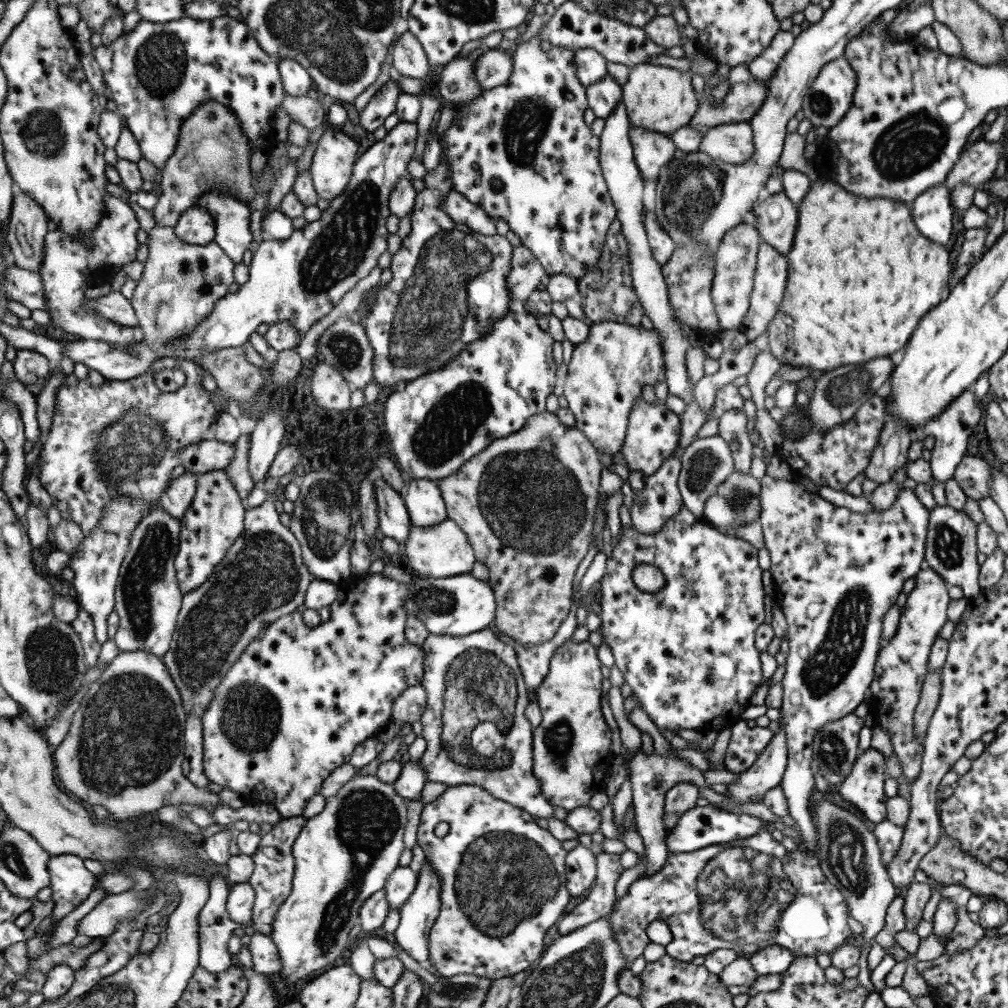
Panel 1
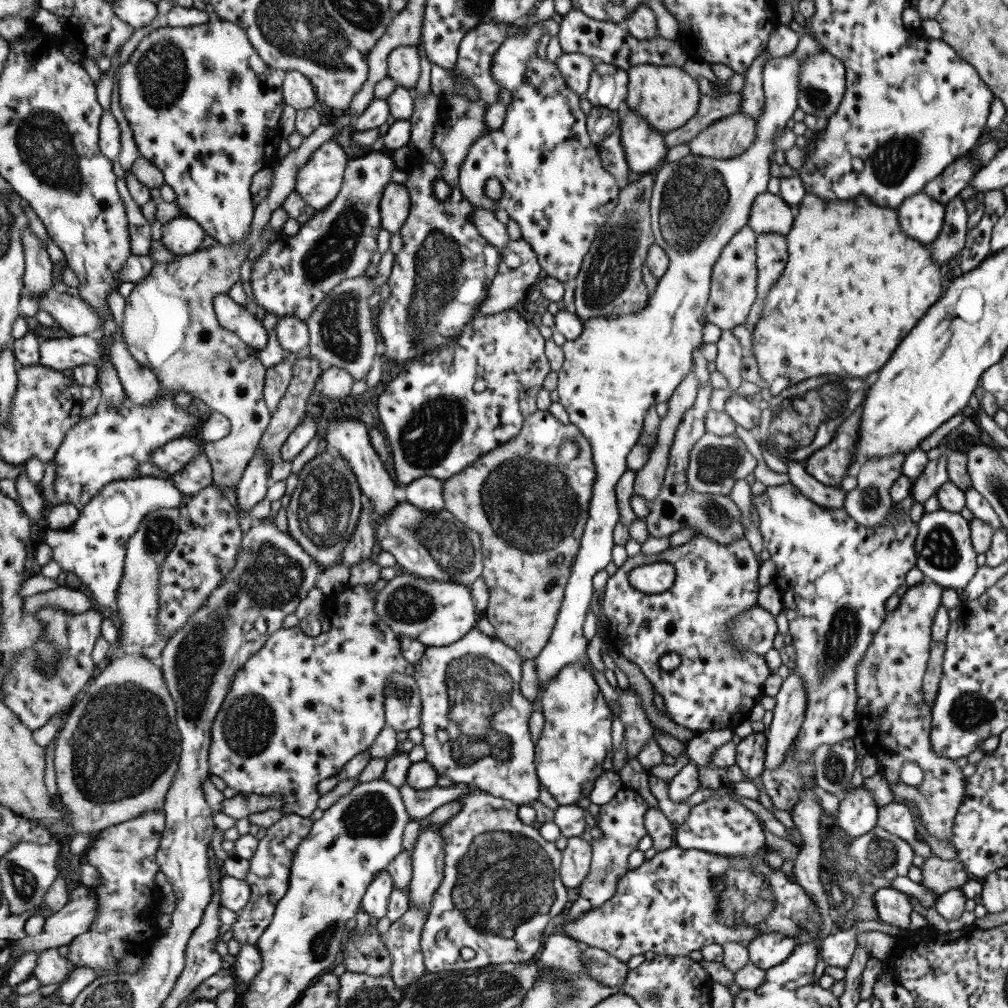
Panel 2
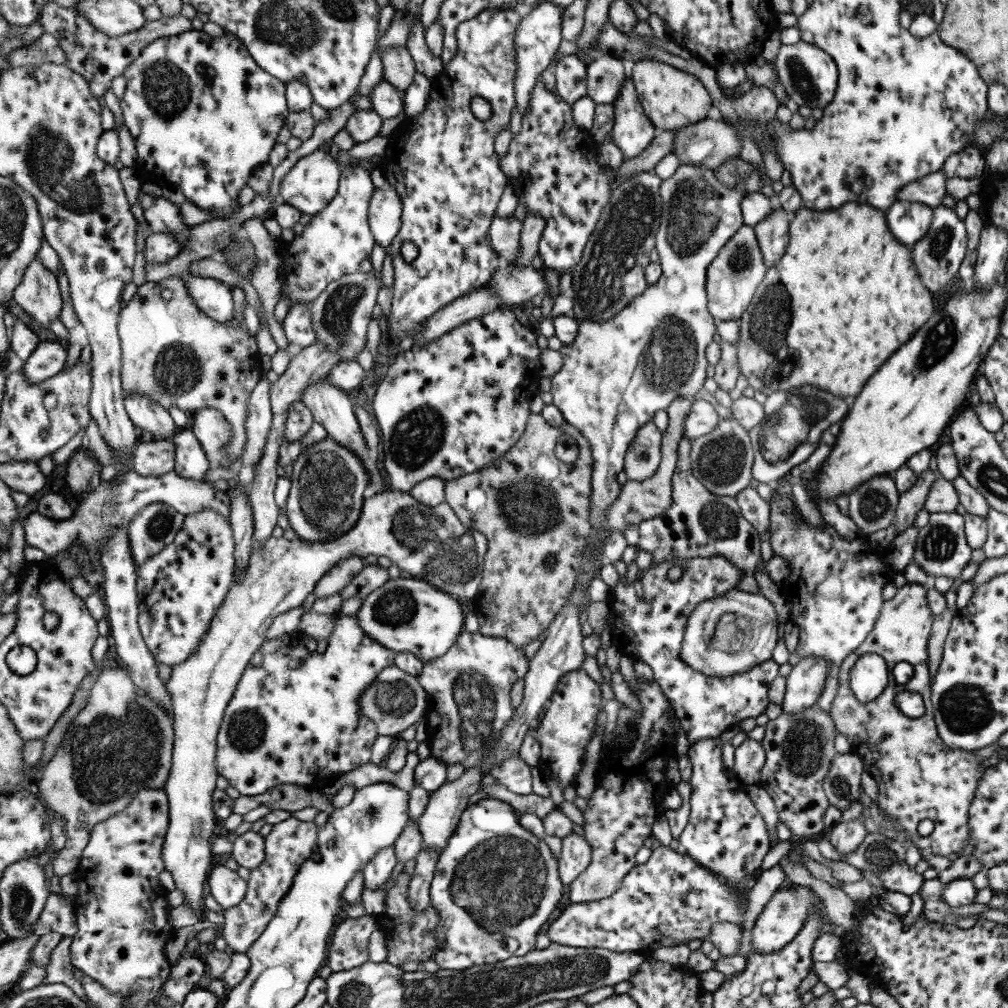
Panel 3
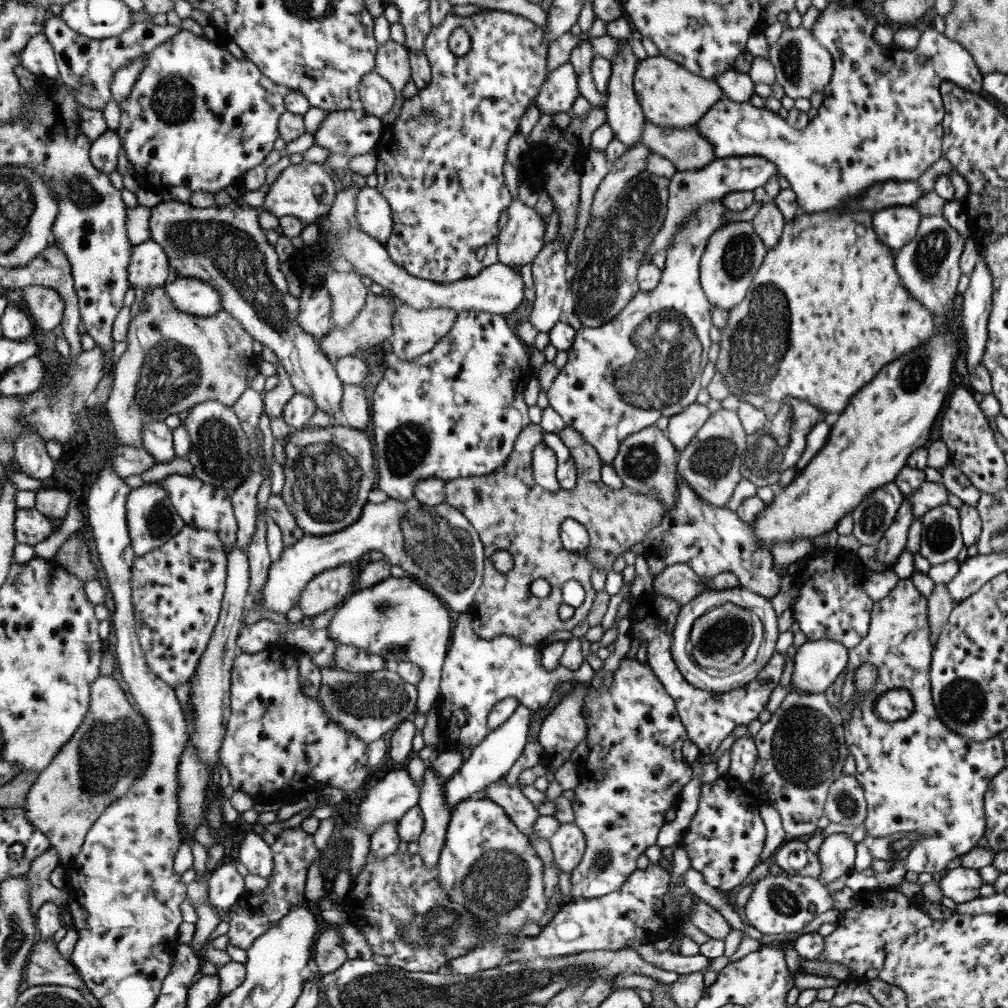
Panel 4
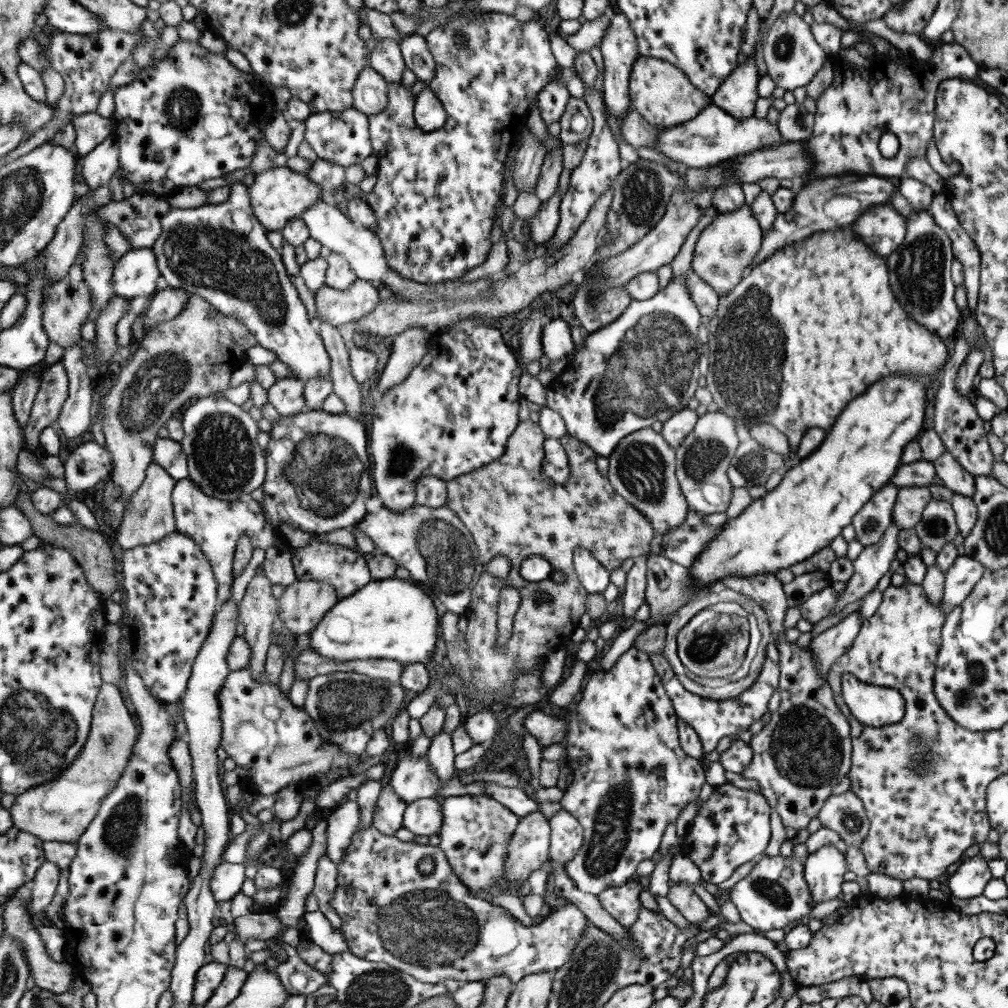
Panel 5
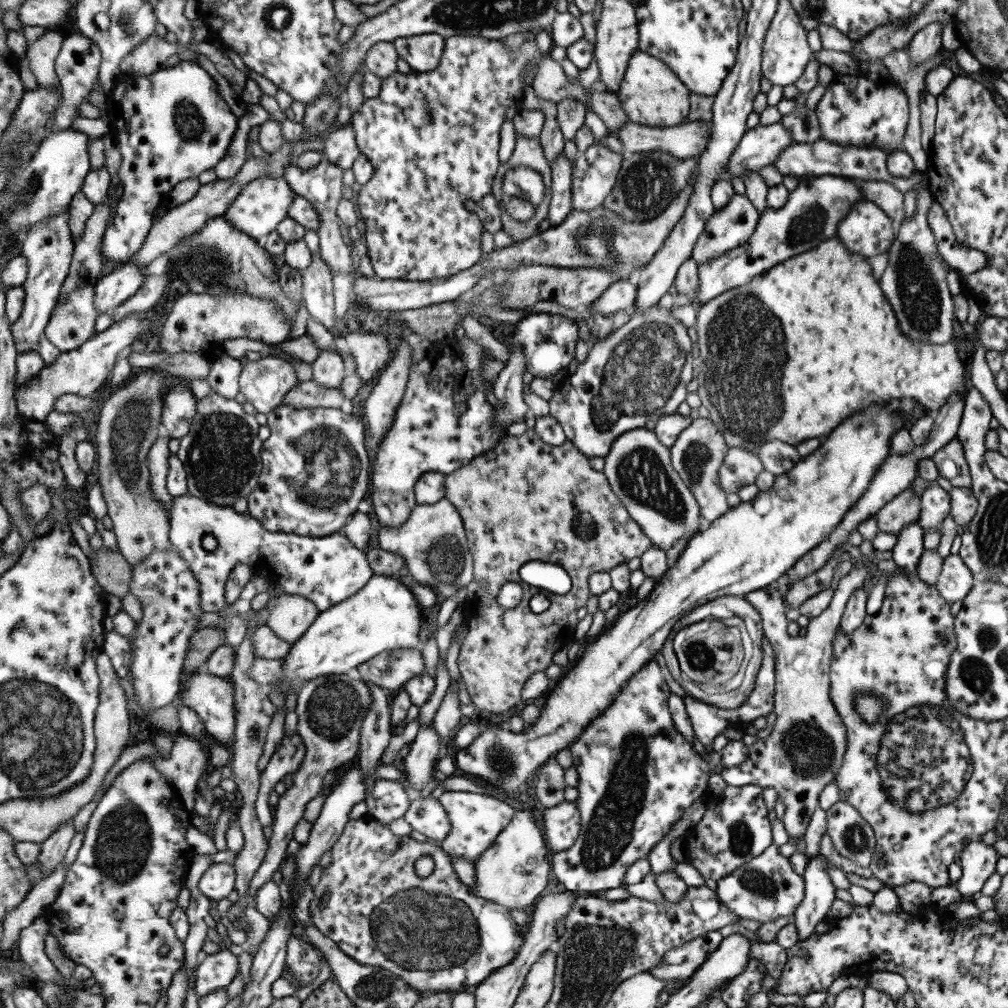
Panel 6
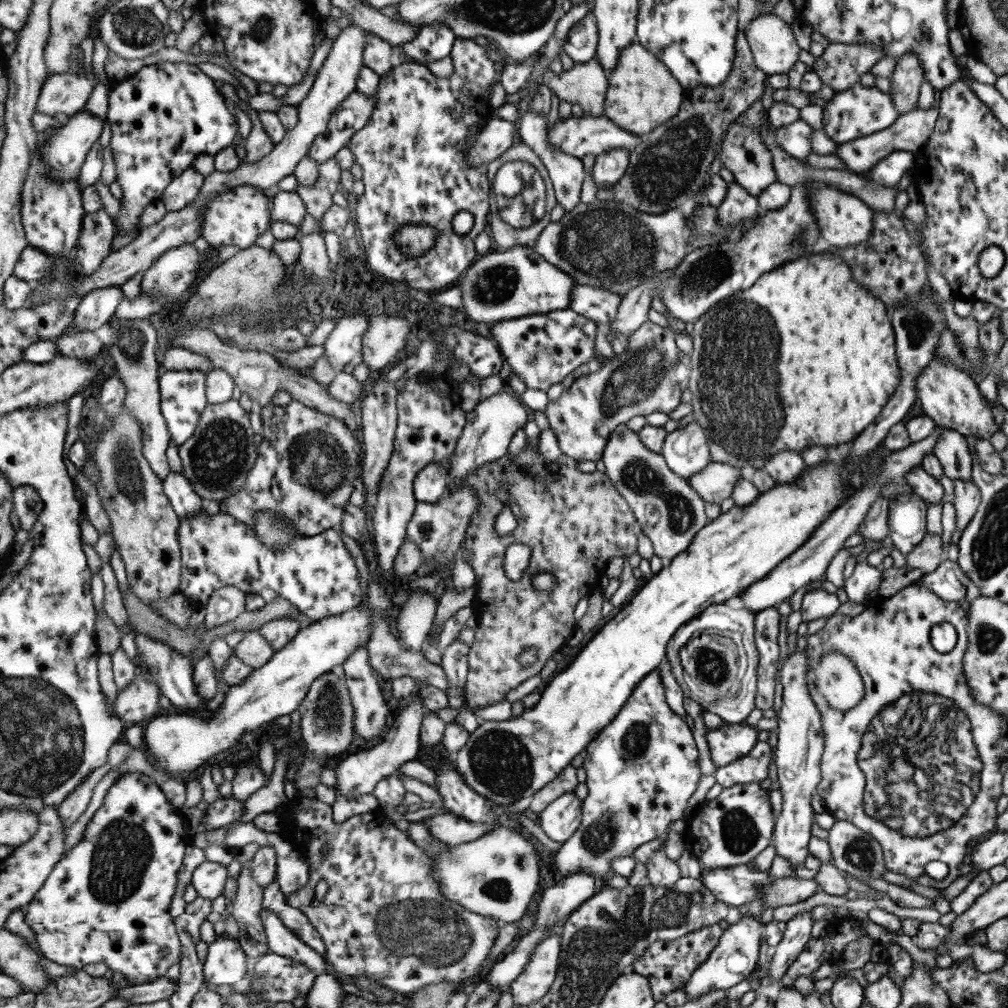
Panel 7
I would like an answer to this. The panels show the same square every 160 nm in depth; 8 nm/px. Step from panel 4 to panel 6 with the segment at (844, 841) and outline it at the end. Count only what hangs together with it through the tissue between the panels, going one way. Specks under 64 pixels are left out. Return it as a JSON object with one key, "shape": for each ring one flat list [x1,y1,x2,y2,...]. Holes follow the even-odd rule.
{"shape":[[819,854,809,859,801,874,804,895,792,914,798,940,805,940,819,921,826,919,825,913,835,899,836,888,826,875,829,865,828,860]]}

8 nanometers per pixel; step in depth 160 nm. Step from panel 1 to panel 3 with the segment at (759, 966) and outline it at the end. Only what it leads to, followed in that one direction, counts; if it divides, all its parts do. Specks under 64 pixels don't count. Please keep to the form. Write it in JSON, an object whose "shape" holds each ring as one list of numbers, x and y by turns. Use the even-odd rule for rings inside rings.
{"shape":[[793,883,783,890,778,888,760,908,751,927,751,951,772,953,782,949,800,930,808,919,808,910,814,904,814,893,810,888]]}

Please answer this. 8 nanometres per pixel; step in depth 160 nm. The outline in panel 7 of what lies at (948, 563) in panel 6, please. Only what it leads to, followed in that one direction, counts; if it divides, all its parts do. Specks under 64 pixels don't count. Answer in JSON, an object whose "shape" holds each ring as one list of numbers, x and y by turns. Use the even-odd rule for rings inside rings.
{"shape":[[945,558,935,571,922,575,913,584,929,589,935,596,946,602,958,604,971,603,979,590,971,583,971,580,959,569,957,562,950,562]]}

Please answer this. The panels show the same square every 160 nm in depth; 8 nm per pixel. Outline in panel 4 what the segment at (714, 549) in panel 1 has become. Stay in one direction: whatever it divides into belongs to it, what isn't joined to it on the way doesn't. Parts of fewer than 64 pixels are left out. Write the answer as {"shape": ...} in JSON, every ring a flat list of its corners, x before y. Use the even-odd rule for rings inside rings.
{"shape":[[653,588,647,594,639,596,635,602,637,605,633,607,633,611,628,612,629,637,631,640,635,638,635,640,647,642,645,664,659,678,665,693,673,699,676,713,686,730,688,739,697,746,701,754,712,757,709,763,716,763,723,751,727,750,735,740,730,734,731,730,739,724,748,725,757,718,761,710,765,709,765,702,771,691,778,685,784,669,783,654,775,651,757,677,740,688,727,693,709,693,697,689,685,682,681,673,677,671,669,650,673,625,681,605,677,605,667,596,653,592]]}

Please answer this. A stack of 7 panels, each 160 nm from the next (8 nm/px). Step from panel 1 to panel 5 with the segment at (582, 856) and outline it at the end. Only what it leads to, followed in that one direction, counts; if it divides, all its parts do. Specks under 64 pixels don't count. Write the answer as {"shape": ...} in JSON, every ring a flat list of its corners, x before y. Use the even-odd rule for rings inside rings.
{"shape":[[561,809,556,815,550,818,550,858,564,865,578,853,584,843,584,828,568,810]]}

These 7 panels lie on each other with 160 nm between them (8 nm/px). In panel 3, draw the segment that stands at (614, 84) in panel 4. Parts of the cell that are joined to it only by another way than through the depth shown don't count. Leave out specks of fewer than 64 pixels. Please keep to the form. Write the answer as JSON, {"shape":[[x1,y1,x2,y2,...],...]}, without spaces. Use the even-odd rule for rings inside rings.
{"shape":[[629,77,623,82,612,106,611,143,619,148,625,159,636,158,649,147,657,131,644,115]]}

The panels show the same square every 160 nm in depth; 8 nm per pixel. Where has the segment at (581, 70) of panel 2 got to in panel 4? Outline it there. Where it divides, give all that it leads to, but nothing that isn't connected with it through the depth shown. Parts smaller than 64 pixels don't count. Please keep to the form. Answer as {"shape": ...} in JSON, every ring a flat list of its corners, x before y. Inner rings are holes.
{"shape":[[567,62,550,72,536,99,537,107,541,109,542,114,550,116,555,112,569,114,581,96,577,72,573,64]]}

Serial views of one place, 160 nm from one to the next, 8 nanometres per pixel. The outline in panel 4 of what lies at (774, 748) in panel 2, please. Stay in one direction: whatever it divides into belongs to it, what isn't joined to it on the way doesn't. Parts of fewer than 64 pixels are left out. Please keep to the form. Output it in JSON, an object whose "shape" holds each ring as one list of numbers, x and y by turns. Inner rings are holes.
{"shape":[[833,639,805,641,794,654,789,687,793,692,823,694,846,668,848,649]]}

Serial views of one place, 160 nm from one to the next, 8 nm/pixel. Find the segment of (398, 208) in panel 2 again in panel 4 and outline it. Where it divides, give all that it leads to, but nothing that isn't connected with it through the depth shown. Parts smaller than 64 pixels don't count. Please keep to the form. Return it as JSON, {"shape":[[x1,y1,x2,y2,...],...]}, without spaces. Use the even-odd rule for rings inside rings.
{"shape":[[363,187,357,196,360,227,373,238,387,244,394,231,393,209,377,187]]}

